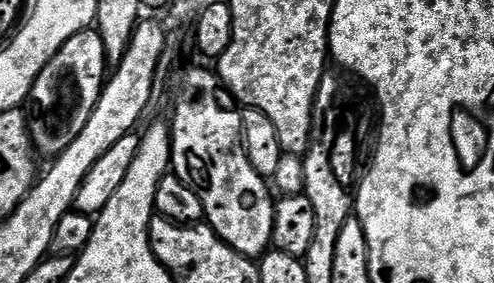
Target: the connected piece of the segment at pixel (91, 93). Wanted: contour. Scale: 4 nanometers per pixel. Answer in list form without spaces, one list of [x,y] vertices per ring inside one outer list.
[[[91,28],[66,39],[66,43],[62,43],[62,47],[48,60],[46,67],[42,67],[38,79],[34,79],[30,104],[26,109],[28,131],[41,158],[56,158],[66,151],[66,147],[70,147],[70,143],[74,143],[74,139],[78,139],[82,127],[86,127],[86,119],[90,119],[90,111],[94,111],[98,103],[106,80],[104,65],[108,64],[100,34]]]

